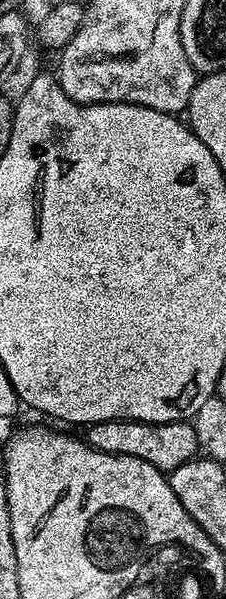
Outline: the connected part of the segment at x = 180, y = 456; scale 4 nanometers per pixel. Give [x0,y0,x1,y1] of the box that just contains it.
[83,421,199,475]

